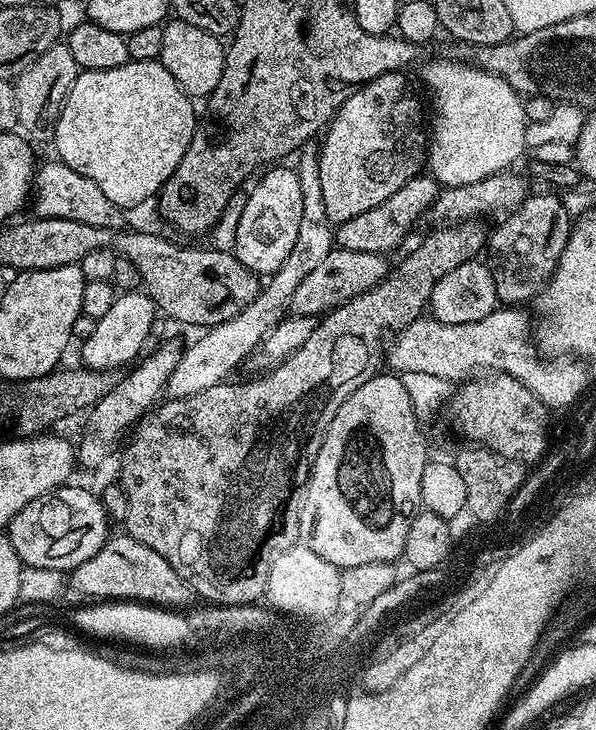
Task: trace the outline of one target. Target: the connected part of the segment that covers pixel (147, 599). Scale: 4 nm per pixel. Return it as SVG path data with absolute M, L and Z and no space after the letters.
M127 534L113 535L102 546L102 550L94 554L94 558L86 558L82 566L72 569L70 588L88 596L84 598L95 598L100 602L139 602L153 606L167 606L173 610L183 609L185 607L183 604L194 600L194 593L187 582L174 570L174 566L170 566L170 562L166 562L166 558L162 558L162 554L158 554L158 550L150 550L150 546L138 542Z

